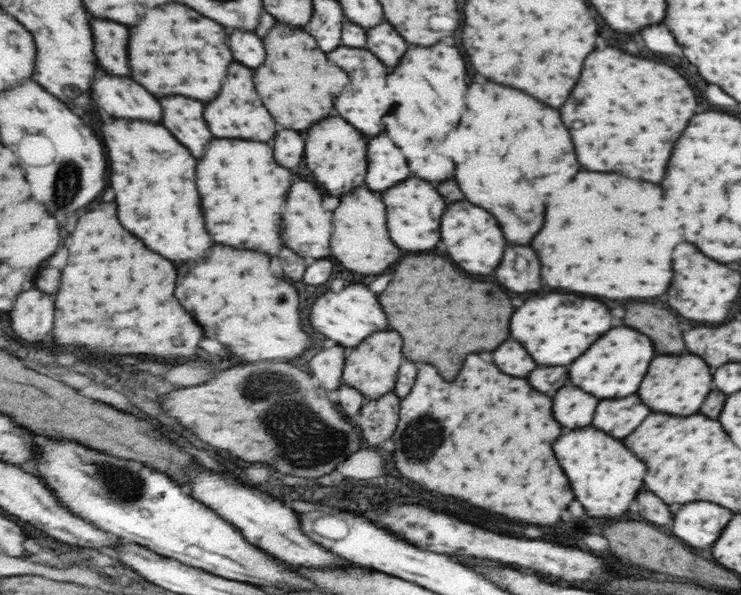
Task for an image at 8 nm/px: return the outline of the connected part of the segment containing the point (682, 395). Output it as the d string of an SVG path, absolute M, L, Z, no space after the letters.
M693 354L659 356L655 364L649 364L647 374L637 390L637 396L653 412L663 412L663 414L673 414L673 416L691 416L699 410L709 390L711 390L711 374L699 356L693 356Z

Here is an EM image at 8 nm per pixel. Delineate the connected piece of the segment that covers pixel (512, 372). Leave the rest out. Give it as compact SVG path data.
M507 340L507 344L493 350L493 364L499 364L503 372L515 378L525 378L535 368L529 354L515 340Z

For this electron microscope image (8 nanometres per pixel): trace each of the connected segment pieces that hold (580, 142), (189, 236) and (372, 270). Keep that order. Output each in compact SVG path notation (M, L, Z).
M605 48L599 52L595 50L595 56L587 60L587 72L583 72L575 96L567 100L567 108L559 108L559 114L571 134L575 152L579 152L579 164L583 164L583 168L591 172L619 172L631 180L659 184L673 142L681 136L689 118L695 114L695 106L697 100L693 90L673 68L623 54L615 48Z
M113 120L103 126L111 156L111 186L117 194L119 218L151 250L173 262L199 262L211 254L215 240L207 230L197 190L197 158L165 126Z
M359 188L359 192L349 192L341 196L335 212L335 240L331 240L331 254L341 262L343 268L355 274L381 274L389 264L395 264L401 256L401 250L387 238L385 228L385 206L377 194L367 188Z

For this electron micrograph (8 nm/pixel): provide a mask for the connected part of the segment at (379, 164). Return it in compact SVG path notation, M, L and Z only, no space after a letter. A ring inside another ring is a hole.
M387 136L371 138L371 172L367 172L367 188L387 190L409 176L407 162L399 148Z

